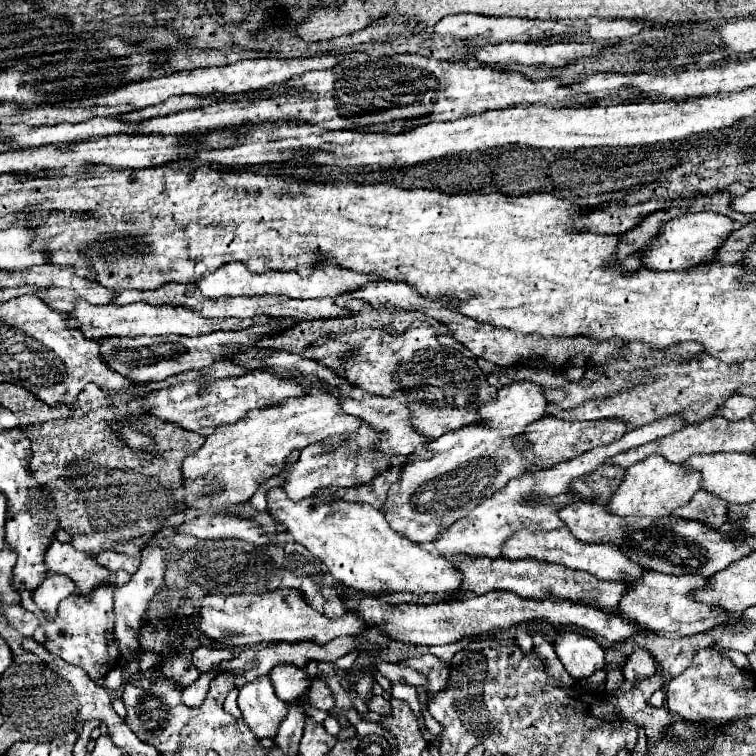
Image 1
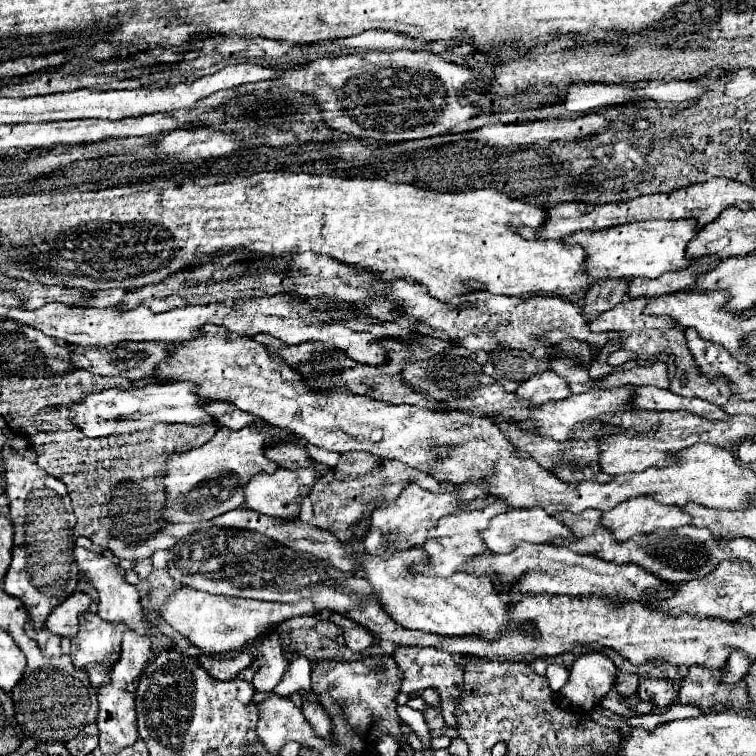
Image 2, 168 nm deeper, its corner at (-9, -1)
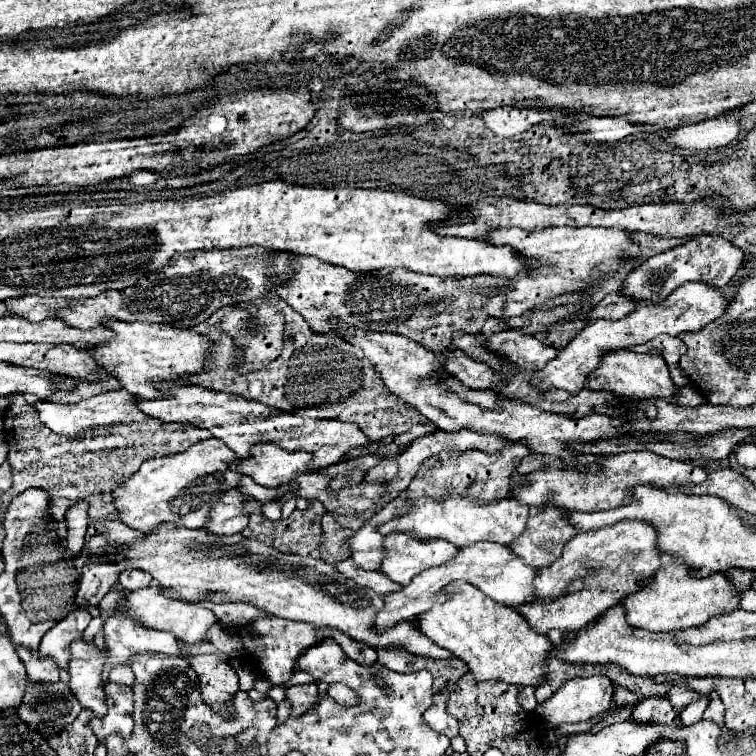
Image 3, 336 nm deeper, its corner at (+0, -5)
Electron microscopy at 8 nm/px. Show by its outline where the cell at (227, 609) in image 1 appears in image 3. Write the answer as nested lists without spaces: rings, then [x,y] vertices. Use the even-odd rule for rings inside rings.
[[[146,586],[140,590],[134,590],[126,596],[126,600],[120,600],[120,606],[126,606],[130,610],[130,614],[142,622],[148,628],[154,630],[166,630],[172,632],[178,640],[182,640],[184,644],[198,644],[206,640],[206,632],[208,628],[220,624],[220,620],[214,616],[212,610],[204,608],[200,602],[188,602],[188,600],[176,600],[176,598],[168,598],[164,596],[164,592],[160,592],[160,588],[156,586]]]

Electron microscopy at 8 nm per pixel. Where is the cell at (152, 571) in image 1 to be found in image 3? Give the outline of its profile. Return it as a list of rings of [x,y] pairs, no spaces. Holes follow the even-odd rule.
[[[106,682],[104,696],[108,704],[108,714],[104,718],[94,716],[90,720],[90,728],[96,734],[98,742],[104,742],[110,734],[120,734],[124,740],[132,736],[132,690],[124,684]]]

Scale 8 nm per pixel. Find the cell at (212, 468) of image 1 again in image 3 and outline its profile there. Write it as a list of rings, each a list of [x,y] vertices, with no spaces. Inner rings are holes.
[[[218,438],[202,440],[178,454],[146,460],[126,484],[112,490],[120,520],[144,534],[154,532],[160,524],[202,528],[208,522],[208,508],[212,508],[228,488],[238,486],[244,478],[240,472],[232,472],[228,468],[232,460],[238,460],[238,456],[234,456],[234,452]]]

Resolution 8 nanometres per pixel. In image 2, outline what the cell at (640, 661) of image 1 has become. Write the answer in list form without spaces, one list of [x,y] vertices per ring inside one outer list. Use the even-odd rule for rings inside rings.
[[[641,678],[637,696],[643,702],[655,704],[657,708],[667,708],[667,706],[671,706],[677,700],[677,690],[673,688],[673,684],[669,680]]]

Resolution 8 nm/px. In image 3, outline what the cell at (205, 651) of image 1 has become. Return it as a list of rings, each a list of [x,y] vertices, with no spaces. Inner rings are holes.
[[[216,654],[192,656],[190,666],[200,678],[202,698],[208,700],[208,706],[222,714],[228,714],[228,702],[238,692],[238,676],[234,668],[228,662],[220,660]]]

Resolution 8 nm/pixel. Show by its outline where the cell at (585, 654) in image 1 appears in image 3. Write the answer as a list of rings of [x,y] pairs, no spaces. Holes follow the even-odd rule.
[[[608,676],[572,678],[550,700],[538,704],[536,712],[551,726],[582,722],[606,712],[612,706],[612,692],[614,684]]]

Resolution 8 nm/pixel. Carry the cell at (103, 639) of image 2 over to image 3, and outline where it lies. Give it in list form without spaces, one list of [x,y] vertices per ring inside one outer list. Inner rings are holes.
[[[80,638],[72,642],[70,654],[70,690],[84,708],[90,708],[96,716],[104,716],[108,708],[102,692],[102,670],[108,660],[108,648],[98,648],[94,642]]]

